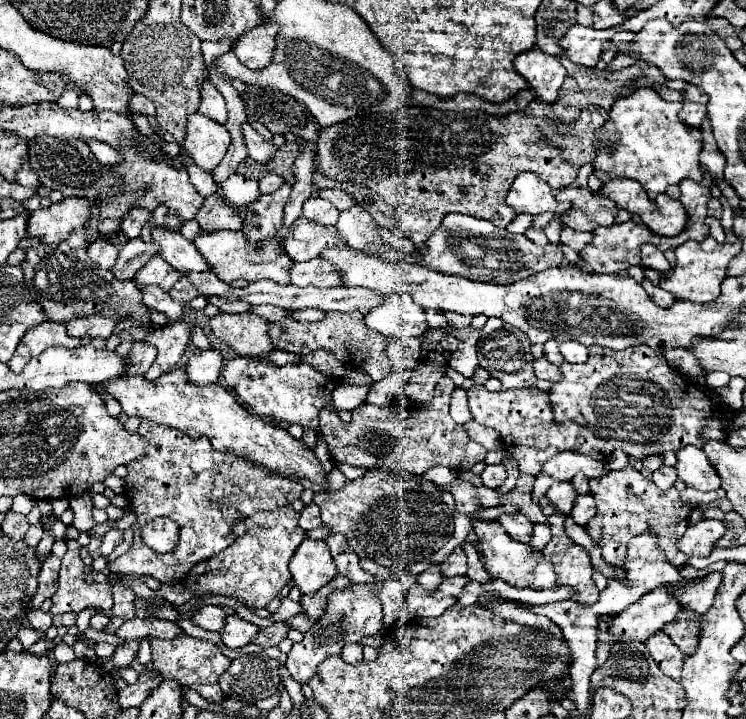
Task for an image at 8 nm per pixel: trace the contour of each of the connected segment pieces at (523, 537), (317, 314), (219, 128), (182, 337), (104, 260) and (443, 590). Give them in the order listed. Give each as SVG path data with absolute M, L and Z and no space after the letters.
M503 514L497 518L499 524L505 528L505 532L517 540L517 542L529 542L531 532L533 532L533 522L525 520L521 514Z
M305 308L305 310L289 310L289 316L297 322L319 322L327 316L327 312L319 308Z
M199 112L189 116L189 130L185 148L193 156L195 164L203 170L213 170L231 146L231 134L223 124L213 122Z
M175 322L163 328L155 328L145 340L149 340L149 344L157 346L157 358L153 362L153 366L147 370L145 378L147 380L157 380L161 374L169 372L175 368L175 364L179 362L179 358L183 356L187 344L191 338L191 326L185 322Z
M107 240L91 242L87 248L87 254L95 264L99 264L101 268L107 268L107 270L113 268L113 264L117 260L117 248L115 248L115 244L111 244Z
M453 576L453 578L445 578L439 586L439 594L443 596L453 596L453 598L459 598L463 586L469 582L467 576Z

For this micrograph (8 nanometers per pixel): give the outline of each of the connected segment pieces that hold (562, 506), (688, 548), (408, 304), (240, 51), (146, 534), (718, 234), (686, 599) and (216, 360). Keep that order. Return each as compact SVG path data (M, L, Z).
M559 482L559 484L553 484L549 490L547 490L547 500L549 504L553 504L561 514L569 514L571 508L573 508L573 500L577 498L577 492L573 490L571 482Z
M701 520L697 524L689 524L685 536L677 542L677 548L687 556L707 558L715 546L715 542L725 534L725 526L719 520Z
M409 294L387 296L383 306L365 316L365 322L383 336L395 338L419 338L429 330L425 310Z
M271 22L267 26L257 26L257 28L253 28L253 32L245 34L241 40L237 40L233 52L247 68L261 70L273 58L277 34L279 34L279 24L275 24L275 22Z
M157 518L141 530L141 538L147 546L151 546L157 552L169 552L173 546L177 546L177 526L171 524L171 520Z
M705 218L705 224L709 226L709 236L717 242L725 242L725 232L723 232L723 226L719 224L719 220L713 220L713 218Z
M719 572L707 574L705 578L699 578L699 580L675 584L671 590L671 596L681 604L683 610L693 610L697 614L705 614L713 604L713 596L719 588L719 582L721 582Z
M205 350L205 352L199 352L195 356L191 356L185 364L185 374L187 374L187 380L191 384L211 384L211 382L217 382L219 378L219 372L221 372L221 352L217 350Z

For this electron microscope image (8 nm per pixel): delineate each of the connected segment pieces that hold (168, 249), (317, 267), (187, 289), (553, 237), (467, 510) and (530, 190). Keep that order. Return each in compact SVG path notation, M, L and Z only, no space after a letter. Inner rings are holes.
M151 228L153 242L161 244L161 256L179 272L209 272L209 264L205 258L197 252L195 244L185 240L181 232L165 230L165 228Z
M313 258L309 262L295 262L293 264L291 284L315 286L315 288L333 288L333 286L343 286L343 276L333 264L329 264L329 260Z
M181 276L181 280L171 288L169 294L173 296L173 300L177 300L177 302L181 302L181 304L189 304L193 298L199 296L197 288L193 286L193 282L191 282L187 276Z
M553 218L553 220L547 224L545 234L547 234L547 238L549 238L553 244L561 244L561 242L559 242L559 232L561 232L561 228L563 228L563 224L561 224L557 218Z
M455 480L451 484L451 496L455 500L455 508L461 514L471 514L481 510L481 504L477 500L477 488L465 480Z
M525 172L519 174L505 198L505 202L517 212L517 214L541 214L541 212L561 212L557 210L559 202L551 194L551 186L541 182L535 174Z

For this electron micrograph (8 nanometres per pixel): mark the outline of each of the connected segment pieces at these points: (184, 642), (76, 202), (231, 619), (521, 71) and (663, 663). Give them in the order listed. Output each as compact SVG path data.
M181 634L173 640L153 638L151 648L153 648L153 664L165 678L175 678L179 684L193 688L203 698L207 698L209 702L221 702L223 700L223 694L219 690L217 680L229 668L231 660L213 642L197 640L197 638L191 638L187 634Z
M65 198L59 204L31 212L27 220L27 234L45 244L59 244L69 238L73 228L83 226L89 218L89 200Z
M229 614L225 628L221 630L221 640L227 648L241 648L249 644L249 640L257 634L257 630L259 628L255 624L243 620L237 614Z
M531 48L521 56L517 56L513 60L513 66L515 66L515 72L529 82L531 90L535 92L535 100L541 100L547 104L551 104L557 98L563 86L563 80L567 76L559 58L545 54L539 48Z
M663 630L649 636L649 640L645 640L645 646L665 676L673 680L681 680L683 654Z

